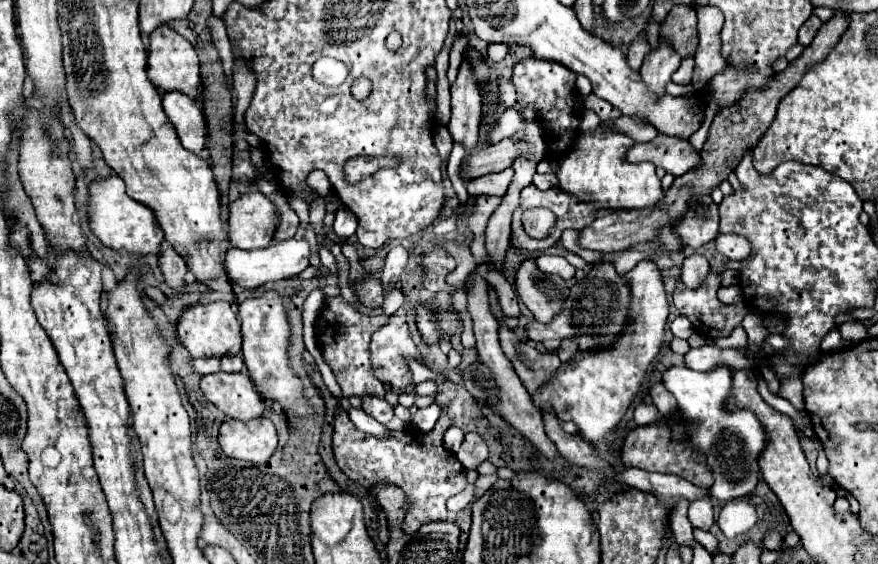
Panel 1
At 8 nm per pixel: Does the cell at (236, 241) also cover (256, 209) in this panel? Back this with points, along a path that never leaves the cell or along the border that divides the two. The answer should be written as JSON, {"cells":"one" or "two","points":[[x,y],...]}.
{"cells":"one","points":[[253,220]]}

